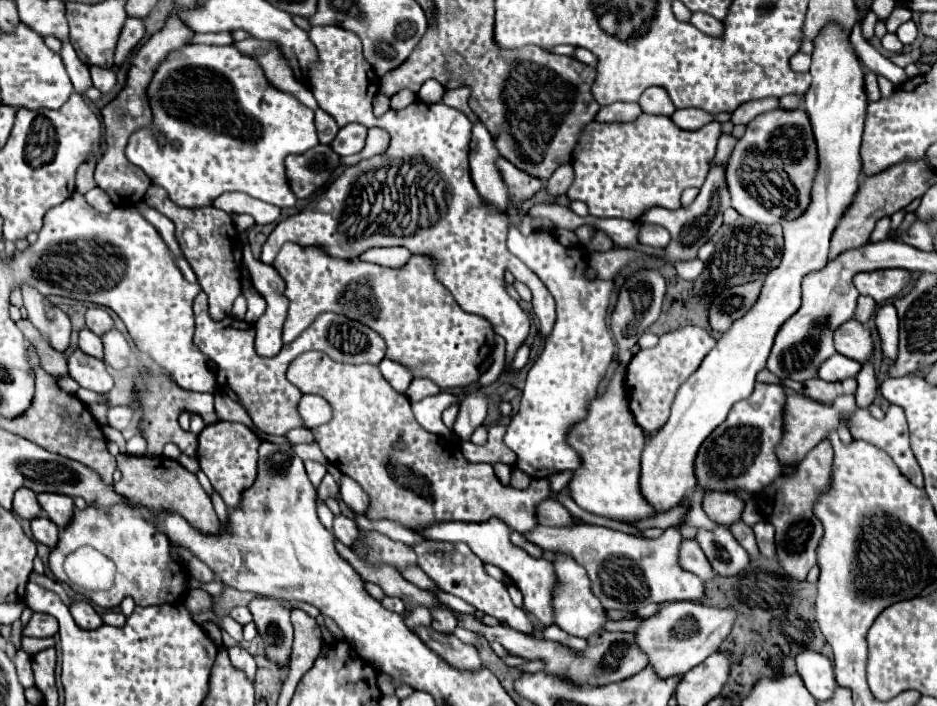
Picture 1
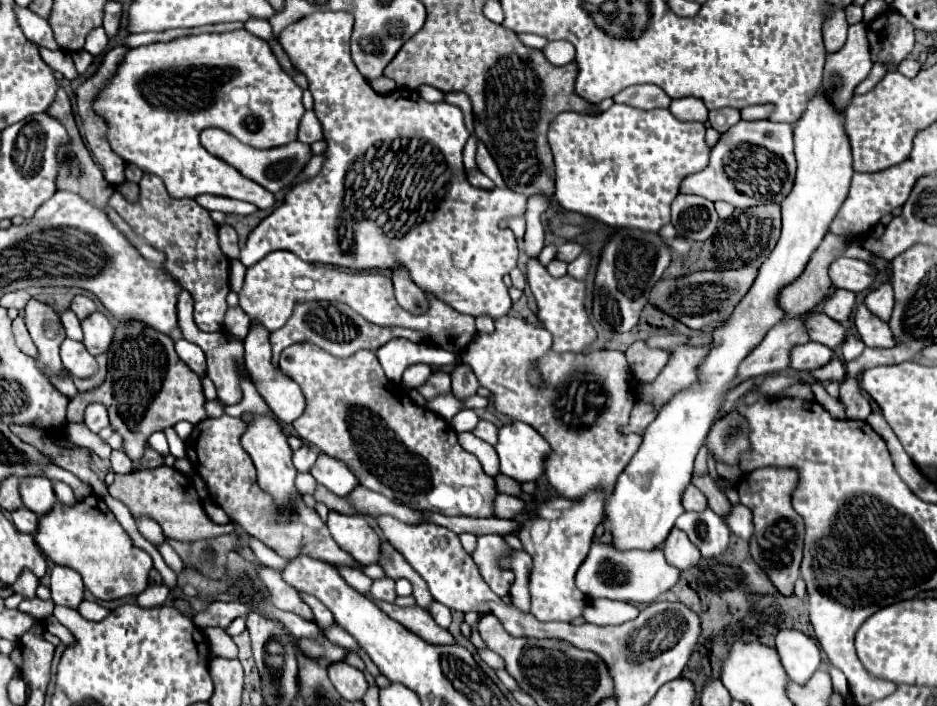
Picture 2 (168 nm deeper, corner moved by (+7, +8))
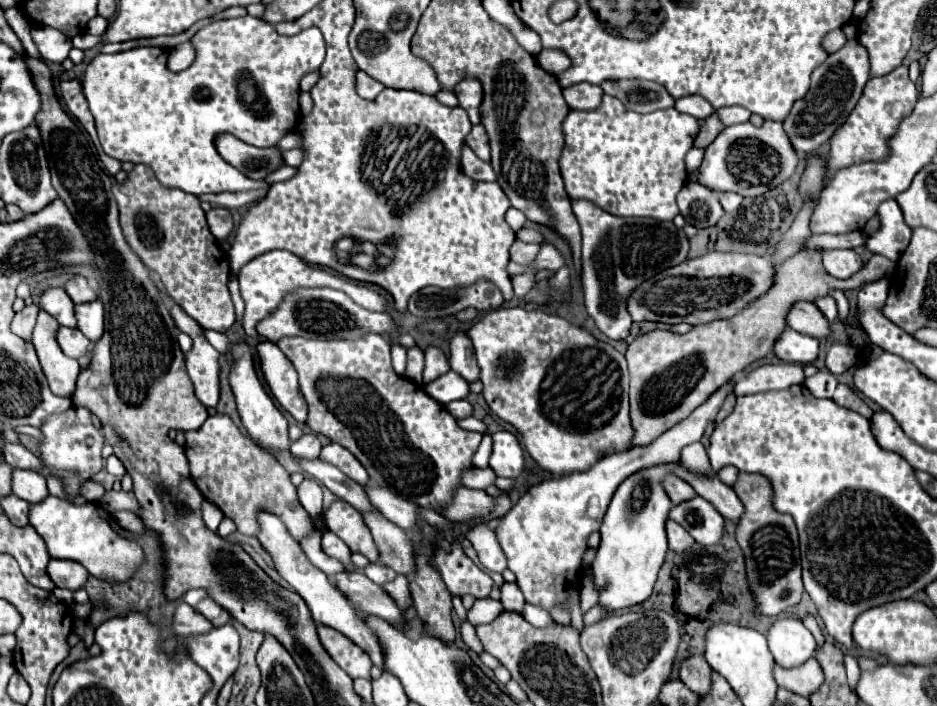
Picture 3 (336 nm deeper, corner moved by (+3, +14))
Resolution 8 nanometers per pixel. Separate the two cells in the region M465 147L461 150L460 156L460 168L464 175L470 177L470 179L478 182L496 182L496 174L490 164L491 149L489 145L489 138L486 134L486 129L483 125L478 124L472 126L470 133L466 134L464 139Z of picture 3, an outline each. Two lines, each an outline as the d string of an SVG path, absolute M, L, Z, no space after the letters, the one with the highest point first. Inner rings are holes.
M478 124L472 126L470 133L466 134L464 144L467 148L470 148L479 159L482 159L482 161L489 162L491 160L489 138L483 125Z
M467 146L463 147L460 156L460 168L464 175L478 182L496 182L496 174L490 162L484 162Z

